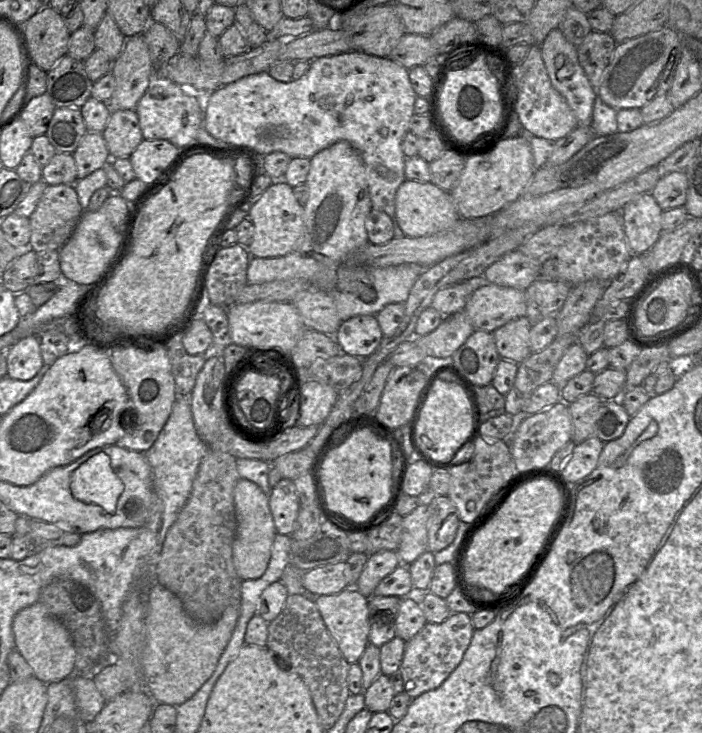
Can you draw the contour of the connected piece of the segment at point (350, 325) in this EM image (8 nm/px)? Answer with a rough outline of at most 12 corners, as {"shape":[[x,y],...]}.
{"shape":[[375,315],[339,325],[341,352],[366,359],[384,335]]}

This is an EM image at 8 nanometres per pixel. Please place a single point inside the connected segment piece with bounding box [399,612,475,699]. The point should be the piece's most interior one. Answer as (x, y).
(436, 650)

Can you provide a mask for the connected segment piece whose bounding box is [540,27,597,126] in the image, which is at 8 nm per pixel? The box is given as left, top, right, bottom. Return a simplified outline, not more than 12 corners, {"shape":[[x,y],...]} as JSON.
{"shape":[[557,27],[540,45],[553,87],[579,126],[591,126],[596,89],[577,47]]}

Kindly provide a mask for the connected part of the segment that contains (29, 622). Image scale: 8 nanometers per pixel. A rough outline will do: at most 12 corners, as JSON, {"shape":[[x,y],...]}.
{"shape":[[45,605],[13,618],[15,649],[46,684],[74,675],[74,639]]}

